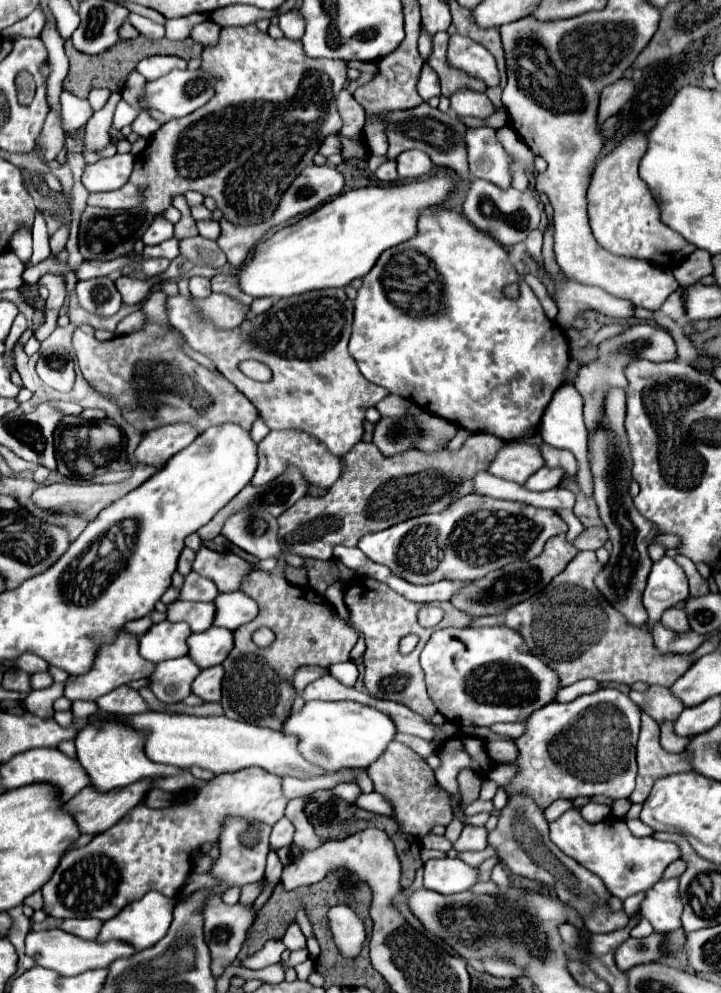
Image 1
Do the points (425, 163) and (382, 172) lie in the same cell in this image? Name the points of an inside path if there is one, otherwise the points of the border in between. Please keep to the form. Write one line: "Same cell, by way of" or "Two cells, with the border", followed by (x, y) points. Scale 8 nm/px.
Two cells, with the border (395, 160), (397, 164), (397, 173), (400, 181)

